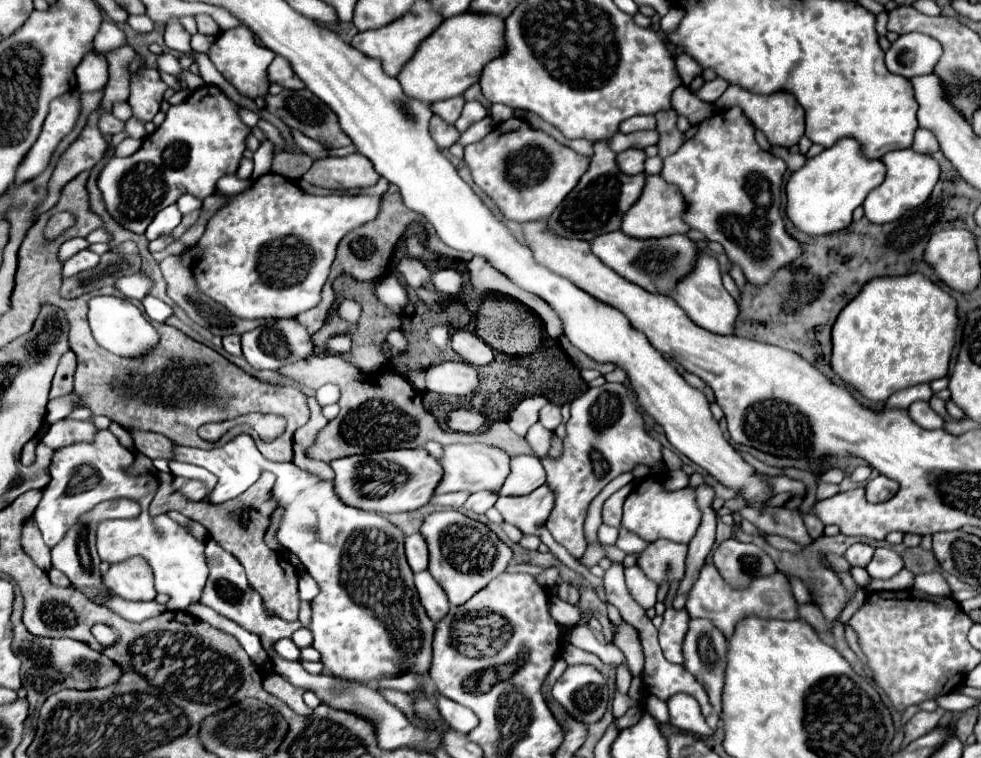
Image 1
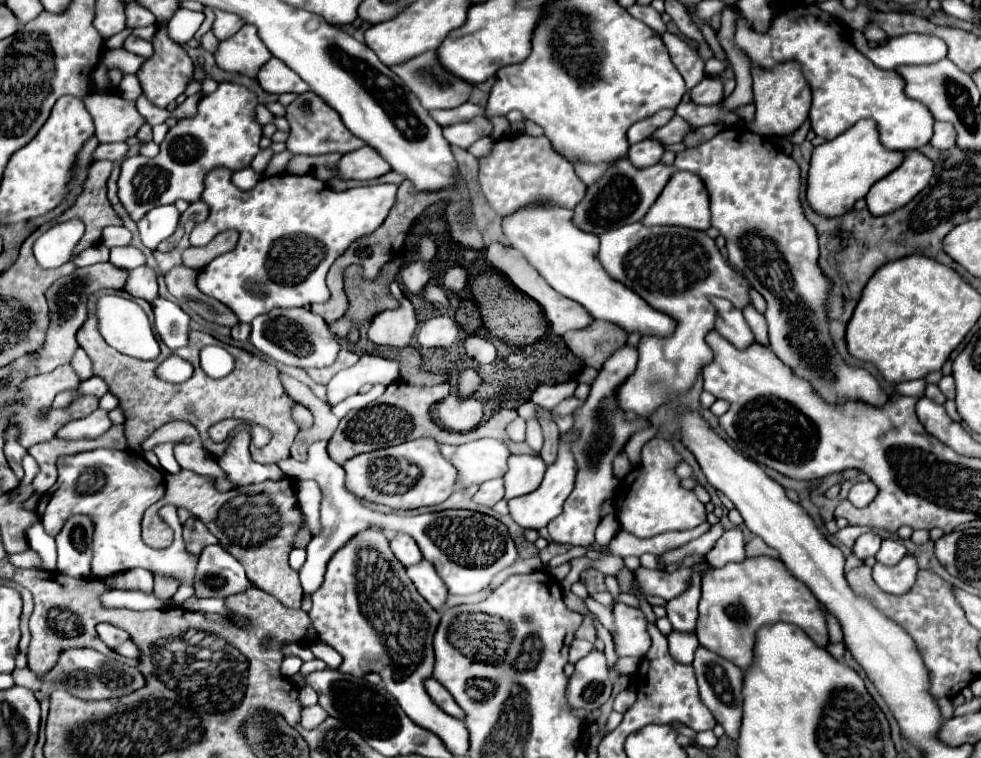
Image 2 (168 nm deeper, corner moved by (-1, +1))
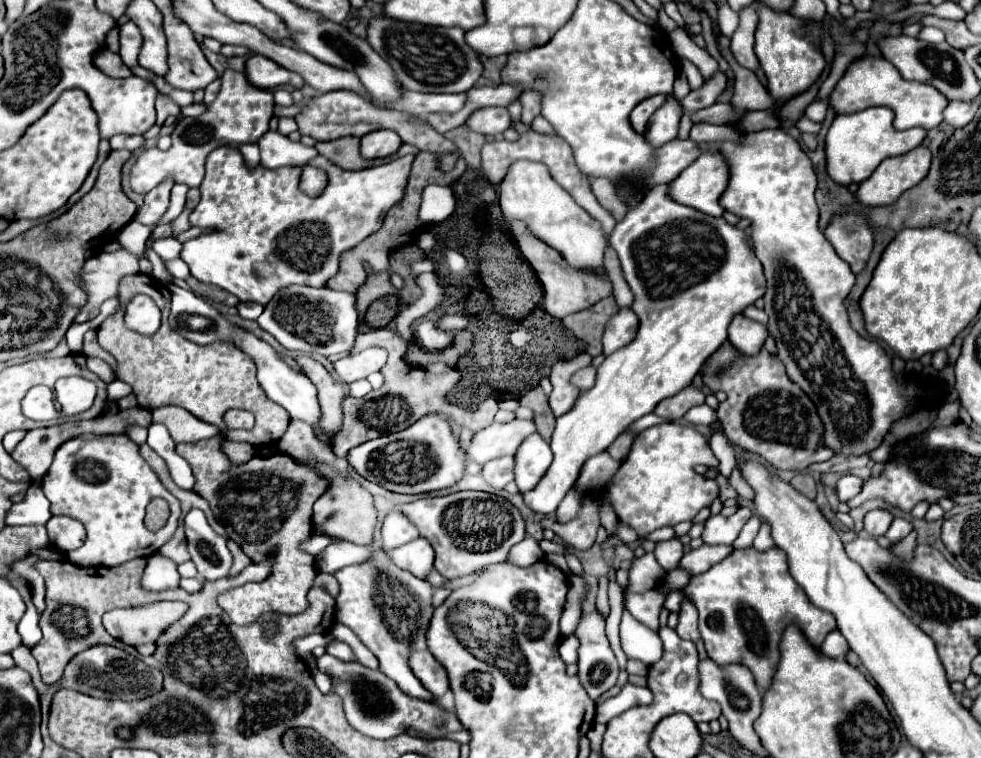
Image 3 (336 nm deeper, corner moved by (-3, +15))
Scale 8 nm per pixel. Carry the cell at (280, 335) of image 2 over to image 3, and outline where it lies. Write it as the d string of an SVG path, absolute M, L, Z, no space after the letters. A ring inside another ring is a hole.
M290 285L280 289L266 305L264 313L256 319L280 345L290 351L318 353L318 355L344 355L350 353L358 335L356 325L356 295L334 291L328 287L300 287Z

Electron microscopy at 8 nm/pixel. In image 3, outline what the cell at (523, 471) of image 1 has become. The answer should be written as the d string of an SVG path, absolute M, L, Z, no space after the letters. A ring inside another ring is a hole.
M538 433L528 437L516 453L514 471L516 471L516 485L520 493L534 489L540 483L540 479L546 475L550 463L552 463L550 445Z

